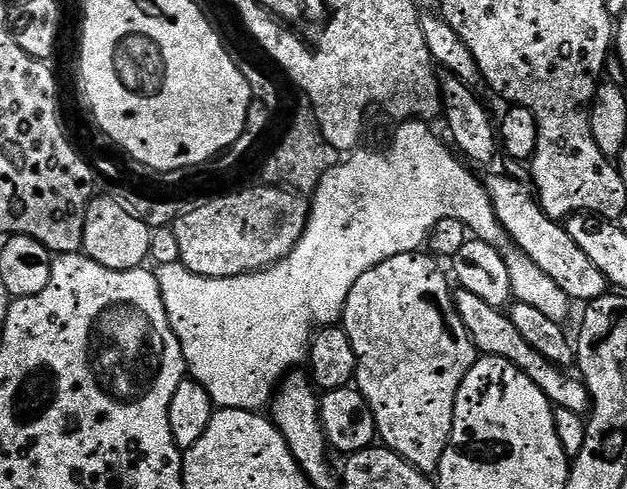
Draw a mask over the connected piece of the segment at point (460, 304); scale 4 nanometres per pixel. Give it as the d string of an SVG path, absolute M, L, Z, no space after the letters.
M456 289L454 295L455 307L461 316L461 324L465 324L475 349L480 355L509 360L509 364L525 372L525 376L529 376L529 380L533 380L533 384L537 384L537 388L545 392L552 407L569 408L569 412L577 412L581 415L586 415L590 411L591 393L587 391L587 385L583 383L582 378L568 372L564 367L555 365L537 352L537 349L533 348L524 336L521 336L521 332L517 330L507 312L493 304L485 304L485 300L480 300L474 292L468 290Z

